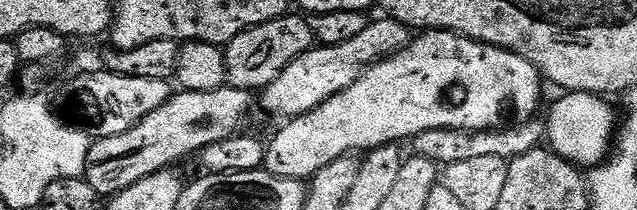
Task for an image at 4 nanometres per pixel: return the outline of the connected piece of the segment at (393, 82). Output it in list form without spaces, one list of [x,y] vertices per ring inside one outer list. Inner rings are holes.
[[[431,29],[420,35],[423,36],[420,39],[412,38],[403,50],[396,51],[395,54],[389,55],[387,58],[373,64],[372,67],[367,68],[361,77],[357,77],[357,81],[353,85],[349,85],[349,89],[329,97],[329,101],[325,101],[317,109],[313,109],[304,115],[299,115],[296,119],[284,122],[282,124],[283,128],[272,137],[271,143],[269,139],[266,144],[265,170],[270,175],[276,175],[277,177],[307,181],[314,177],[320,169],[328,167],[333,161],[350,156],[352,153],[366,153],[372,147],[383,147],[386,143],[398,144],[400,142],[399,139],[410,141],[417,133],[425,133],[426,131],[493,131],[502,128],[504,125],[523,125],[536,118],[535,110],[539,107],[539,98],[543,95],[545,83],[540,76],[539,70],[523,55],[506,47],[494,47],[491,43],[479,43],[475,39],[467,39],[464,35],[456,35],[454,31],[436,31]]]

